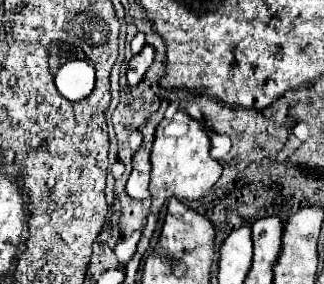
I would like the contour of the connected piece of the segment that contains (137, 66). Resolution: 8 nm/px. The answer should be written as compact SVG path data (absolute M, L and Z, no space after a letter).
M145 44L145 48L137 56L133 56L133 60L129 62L129 68L127 68L129 86L137 86L143 80L147 68L153 64L153 60L155 60L155 50L153 50L153 46Z

